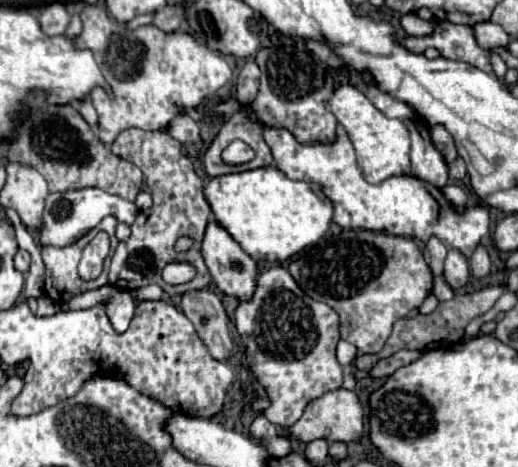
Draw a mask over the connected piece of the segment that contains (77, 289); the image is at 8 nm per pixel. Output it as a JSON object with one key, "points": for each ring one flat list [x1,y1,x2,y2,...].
{"points":[[108,215,108,217,104,217,90,233,86,233,86,235,84,235,82,239,78,239,76,243,66,245,66,247,44,247,44,249,42,249,42,259,44,259,44,265,46,265,46,285,44,285,44,291,46,291,46,295,48,295,52,301,64,303,64,301,72,299,74,295,80,295,80,293,90,291,90,289,98,289,98,287,102,287,102,285,108,283,108,281,106,281,106,269,108,269,106,263,104,263,102,275,100,275,98,279,94,279,94,281,84,281,84,279,80,279,80,275,78,275,78,261,80,261,82,249,88,245,88,241,90,241,98,231,106,231,106,233,110,235,110,241,112,241,110,251,114,251,116,245,118,245,118,239,116,239,116,235,114,235,116,225,118,225,118,219,116,219,114,215]]}

